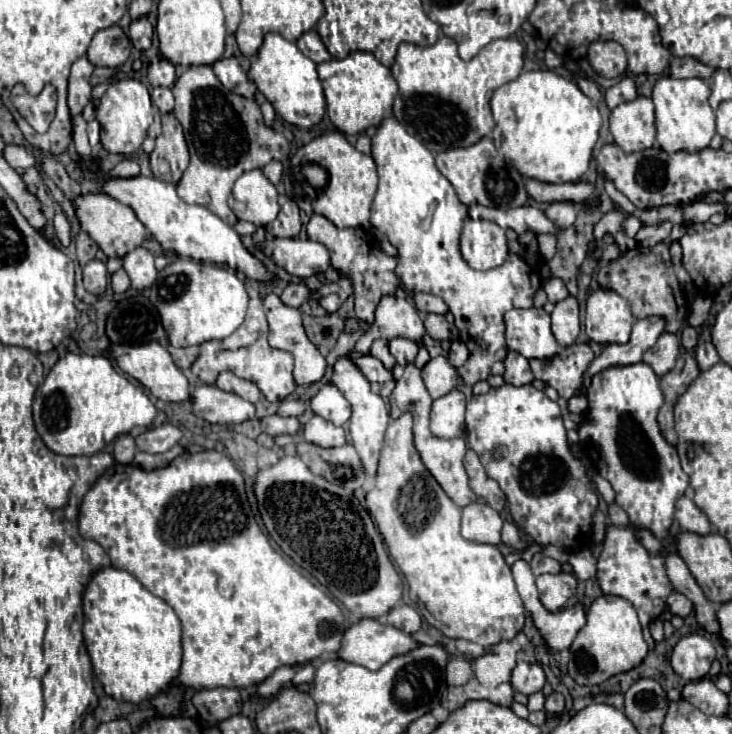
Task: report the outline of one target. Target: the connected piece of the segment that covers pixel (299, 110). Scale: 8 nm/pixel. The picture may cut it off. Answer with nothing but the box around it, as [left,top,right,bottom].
[247,33,325,129]

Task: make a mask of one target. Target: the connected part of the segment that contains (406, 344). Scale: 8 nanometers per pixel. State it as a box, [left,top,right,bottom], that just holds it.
[389,339,417,367]

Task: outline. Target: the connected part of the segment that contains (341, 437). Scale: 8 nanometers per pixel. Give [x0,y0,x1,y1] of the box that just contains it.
[303,415,347,447]

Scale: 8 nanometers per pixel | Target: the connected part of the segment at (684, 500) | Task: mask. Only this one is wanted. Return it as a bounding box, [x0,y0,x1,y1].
[675,495,711,535]

